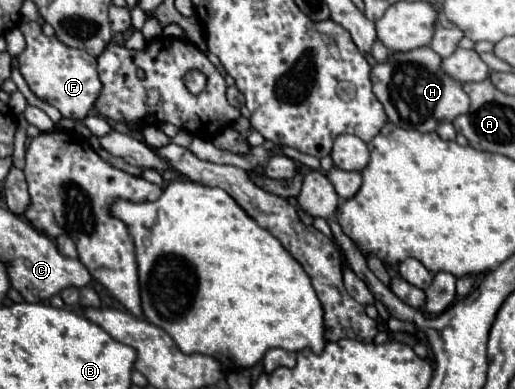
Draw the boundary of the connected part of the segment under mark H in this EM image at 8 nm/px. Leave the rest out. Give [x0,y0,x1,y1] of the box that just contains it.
[371,47,469,133]

